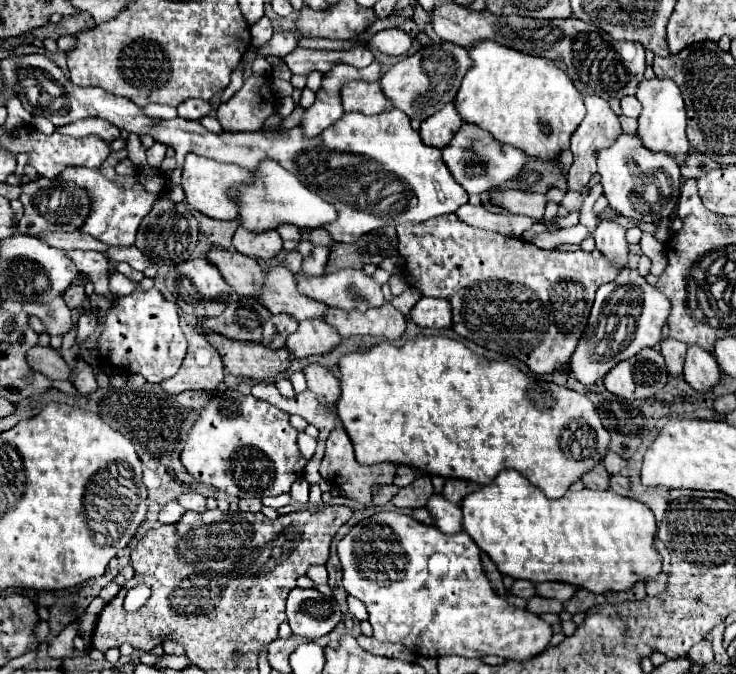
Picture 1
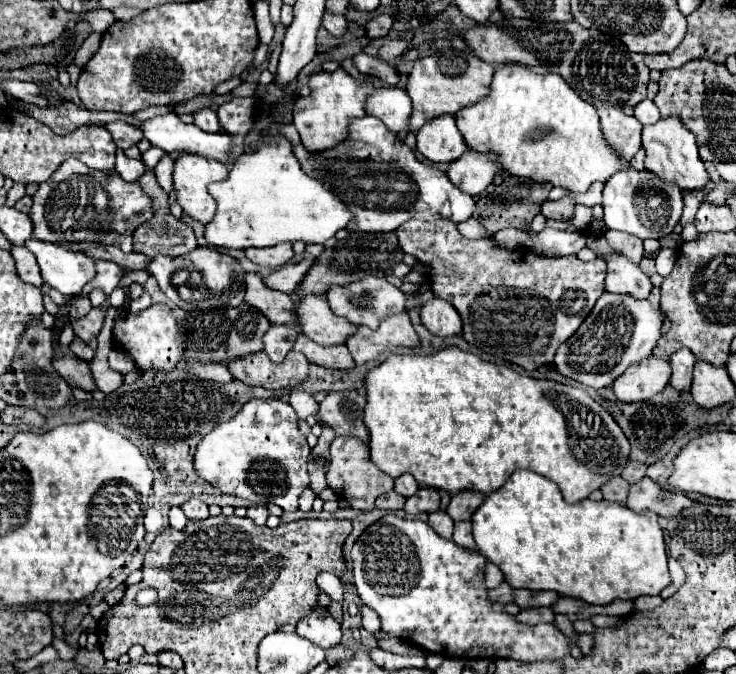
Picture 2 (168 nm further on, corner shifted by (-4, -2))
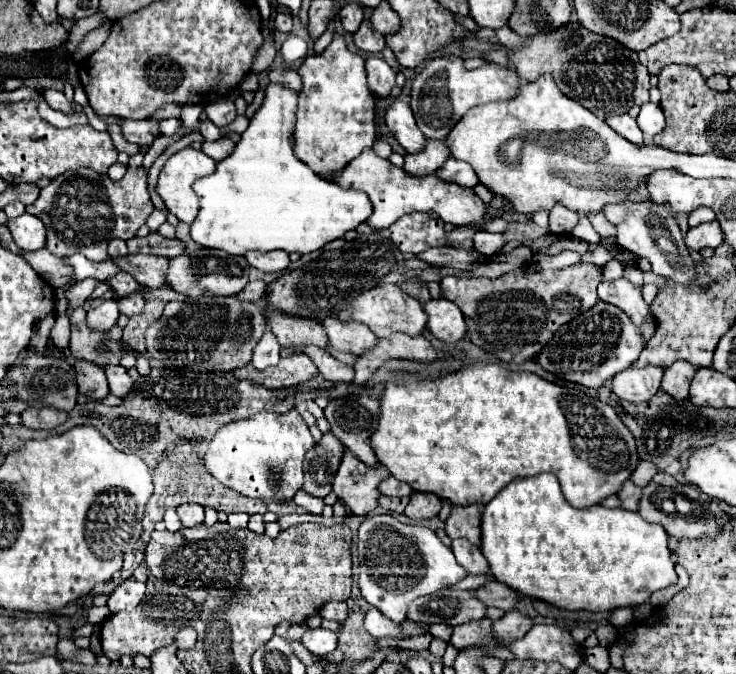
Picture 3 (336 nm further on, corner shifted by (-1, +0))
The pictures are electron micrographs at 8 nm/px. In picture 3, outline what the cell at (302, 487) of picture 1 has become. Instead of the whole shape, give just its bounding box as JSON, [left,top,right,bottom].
[294,490,324,514]

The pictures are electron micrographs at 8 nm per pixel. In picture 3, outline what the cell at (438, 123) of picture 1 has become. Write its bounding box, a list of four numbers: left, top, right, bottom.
[404,140,448,176]

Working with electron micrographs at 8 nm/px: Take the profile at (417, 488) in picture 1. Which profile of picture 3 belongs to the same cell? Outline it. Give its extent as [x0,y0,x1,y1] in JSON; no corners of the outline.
[404,492,442,520]

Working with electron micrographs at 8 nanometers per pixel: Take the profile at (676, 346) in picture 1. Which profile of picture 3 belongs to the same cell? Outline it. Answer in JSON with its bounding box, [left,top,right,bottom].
[660,362,696,400]

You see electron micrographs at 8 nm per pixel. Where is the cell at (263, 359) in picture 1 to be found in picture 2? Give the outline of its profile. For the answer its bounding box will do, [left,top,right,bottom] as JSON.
[227,350,309,390]

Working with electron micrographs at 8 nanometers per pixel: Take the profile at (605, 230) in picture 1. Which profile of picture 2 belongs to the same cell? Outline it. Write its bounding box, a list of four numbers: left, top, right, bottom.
[605,250,653,298]

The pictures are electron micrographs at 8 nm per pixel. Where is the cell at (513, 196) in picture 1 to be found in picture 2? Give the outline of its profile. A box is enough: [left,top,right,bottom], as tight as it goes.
[541,196,573,220]

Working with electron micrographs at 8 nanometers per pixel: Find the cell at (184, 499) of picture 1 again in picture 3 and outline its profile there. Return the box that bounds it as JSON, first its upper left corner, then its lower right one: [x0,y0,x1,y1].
[176,504,204,528]

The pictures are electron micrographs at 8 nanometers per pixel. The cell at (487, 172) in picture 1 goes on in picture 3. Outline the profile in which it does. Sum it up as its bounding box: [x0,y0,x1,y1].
[436,158,478,188]

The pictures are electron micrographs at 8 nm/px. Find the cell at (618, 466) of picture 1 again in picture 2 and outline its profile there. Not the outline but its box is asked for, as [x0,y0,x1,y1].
[621,462,647,484]

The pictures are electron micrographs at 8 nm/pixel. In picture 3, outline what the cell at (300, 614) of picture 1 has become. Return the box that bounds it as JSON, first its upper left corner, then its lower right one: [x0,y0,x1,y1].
[302,628,336,656]

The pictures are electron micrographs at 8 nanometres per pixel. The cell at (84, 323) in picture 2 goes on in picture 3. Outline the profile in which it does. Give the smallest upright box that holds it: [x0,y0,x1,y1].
[88,298,120,332]

